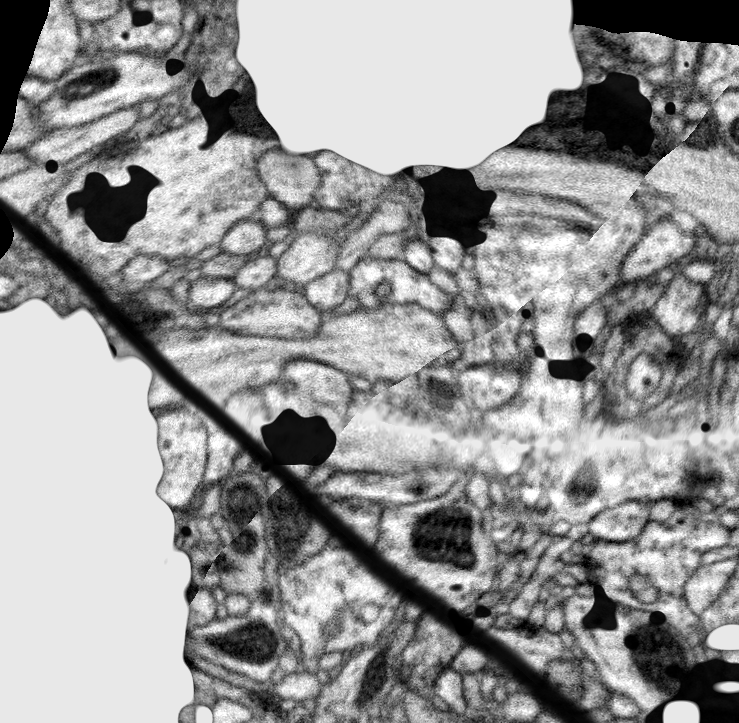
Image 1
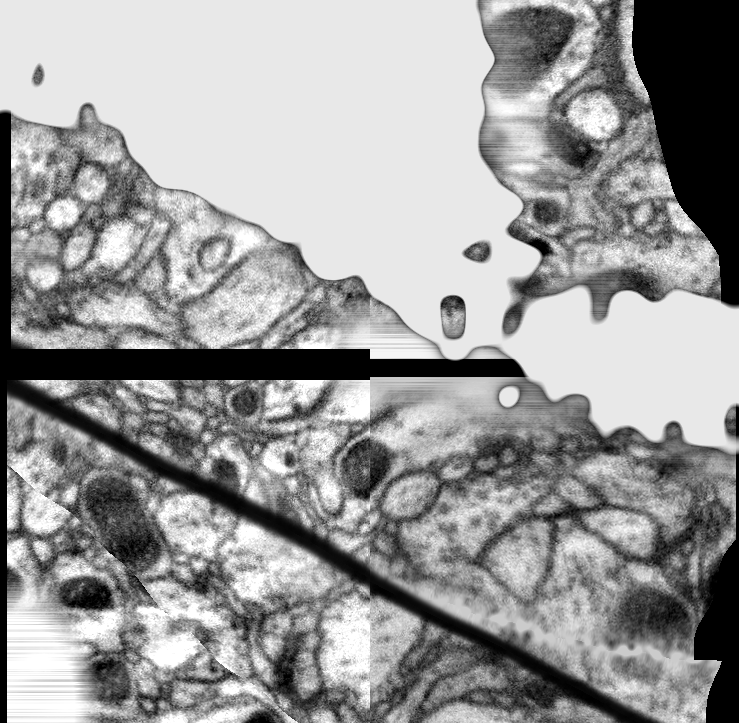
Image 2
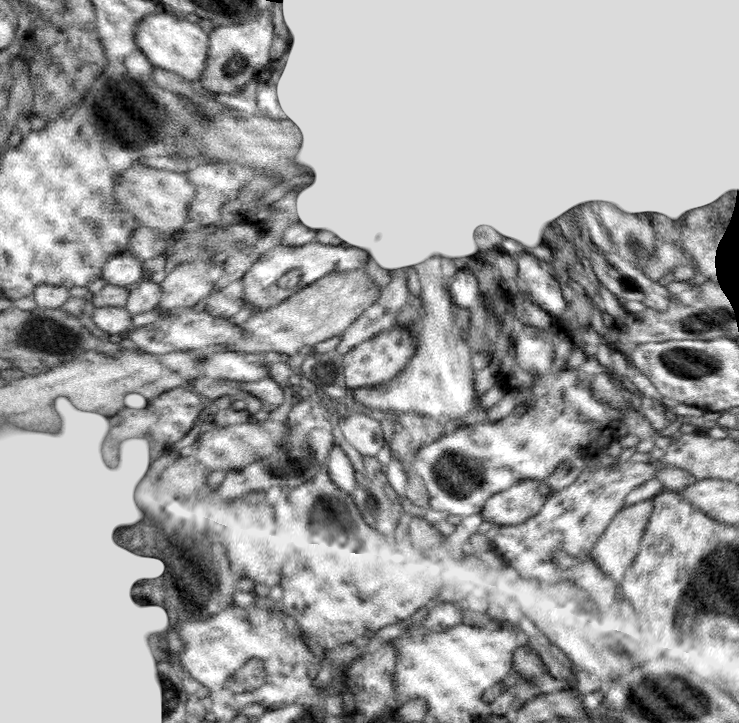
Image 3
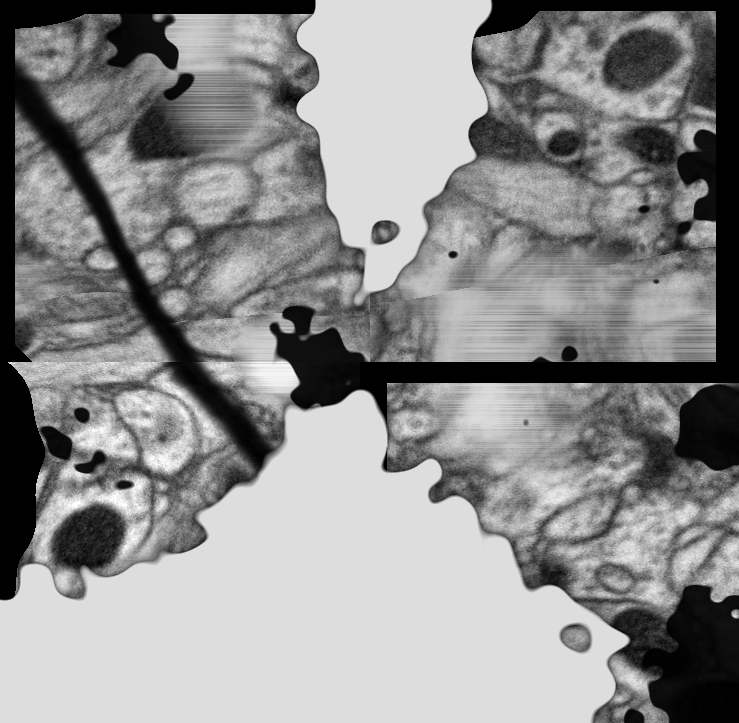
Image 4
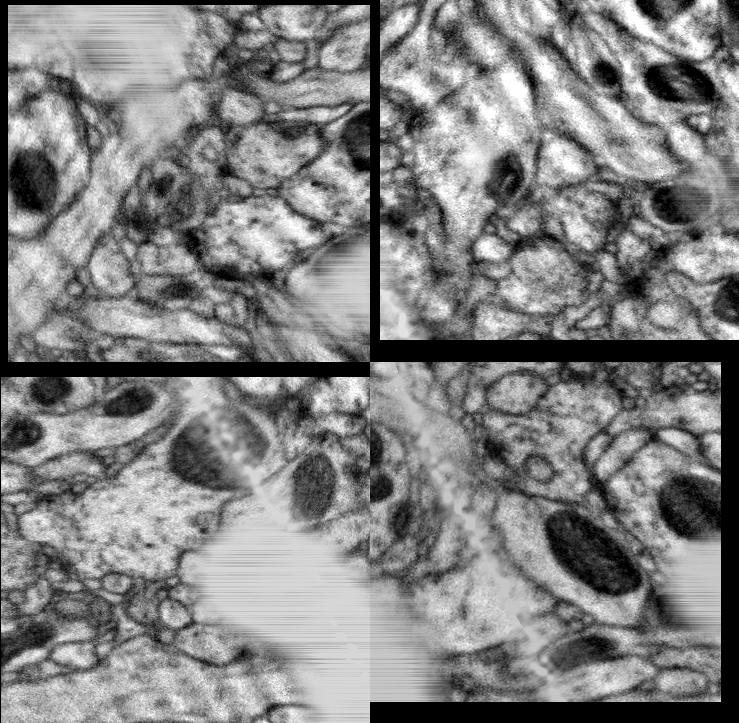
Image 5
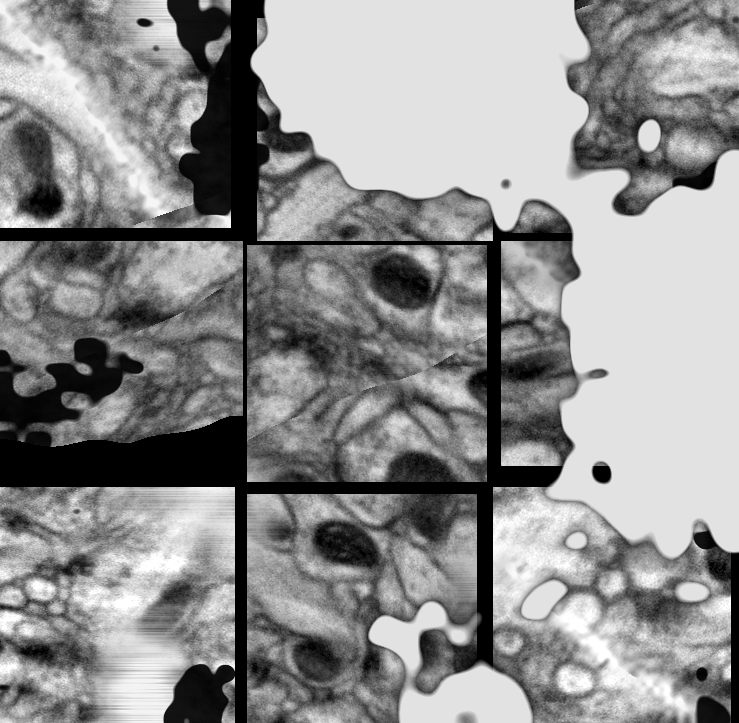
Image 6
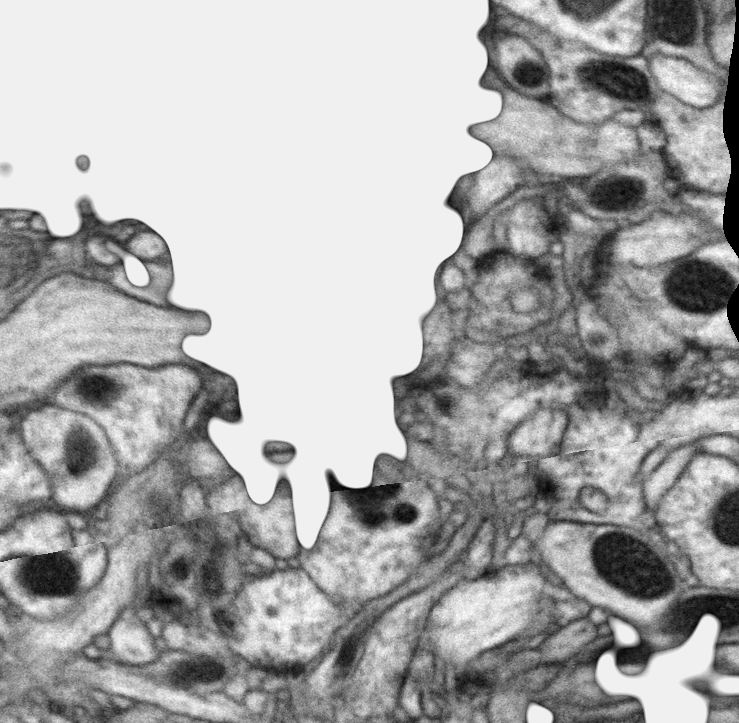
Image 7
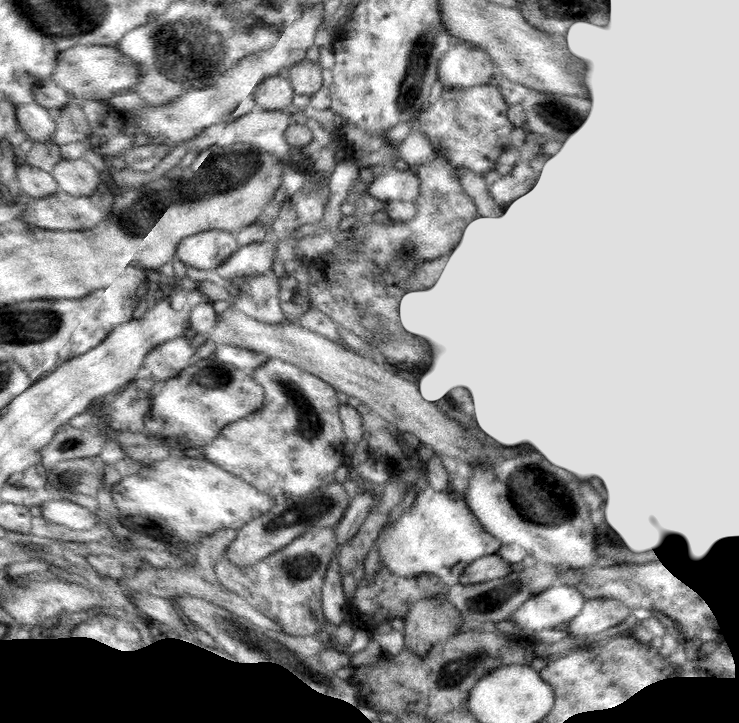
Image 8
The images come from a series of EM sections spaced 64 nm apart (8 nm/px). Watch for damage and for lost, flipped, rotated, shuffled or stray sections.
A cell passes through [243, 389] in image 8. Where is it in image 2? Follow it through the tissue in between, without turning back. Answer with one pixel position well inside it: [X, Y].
[195, 524]

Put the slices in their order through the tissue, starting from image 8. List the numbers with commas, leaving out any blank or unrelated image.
8, 6, 5, 7, 4, 1, 3, 2

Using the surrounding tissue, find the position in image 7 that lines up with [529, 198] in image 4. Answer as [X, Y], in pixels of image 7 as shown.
[502, 131]

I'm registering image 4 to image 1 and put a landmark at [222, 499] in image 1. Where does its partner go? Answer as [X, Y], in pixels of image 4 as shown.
[214, 474]

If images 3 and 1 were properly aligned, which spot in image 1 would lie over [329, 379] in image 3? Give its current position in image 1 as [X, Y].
[448, 398]

